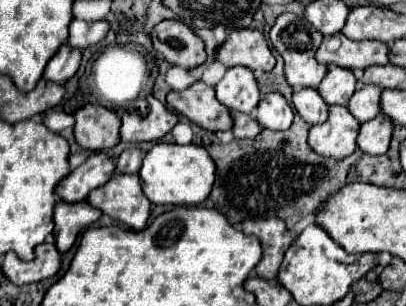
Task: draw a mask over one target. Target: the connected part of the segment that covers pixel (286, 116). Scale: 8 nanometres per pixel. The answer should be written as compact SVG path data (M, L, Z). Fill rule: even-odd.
M269 93L257 105L257 123L271 131L289 129L293 123L293 109L281 93Z

